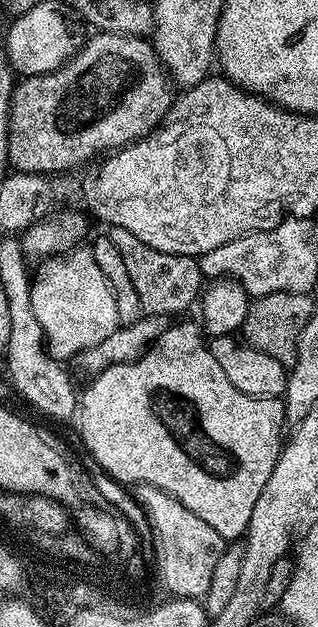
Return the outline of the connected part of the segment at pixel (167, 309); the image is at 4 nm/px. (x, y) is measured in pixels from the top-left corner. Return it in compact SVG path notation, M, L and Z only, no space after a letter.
M109 227L106 235L114 246L118 246L118 254L122 254L122 262L126 262L126 271L134 281L134 290L138 293L140 311L145 316L166 316L176 318L179 312L197 303L202 292L200 261L195 256L175 256L162 250L154 250L154 246L146 246L139 238L134 238L130 230Z

